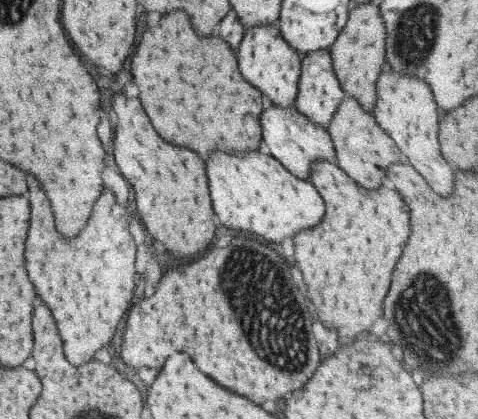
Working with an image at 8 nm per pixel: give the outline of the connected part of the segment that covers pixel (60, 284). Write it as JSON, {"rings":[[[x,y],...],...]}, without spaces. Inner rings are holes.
{"rings":[[[32,175],[28,177],[28,187],[32,219],[24,255],[26,269],[36,293],[48,303],[56,319],[66,359],[72,365],[84,365],[94,359],[94,353],[100,347],[112,341],[112,333],[126,315],[136,287],[136,243],[128,231],[128,211],[116,203],[108,189],[104,189],[84,231],[76,239],[64,241],[54,227],[50,203]]]}

